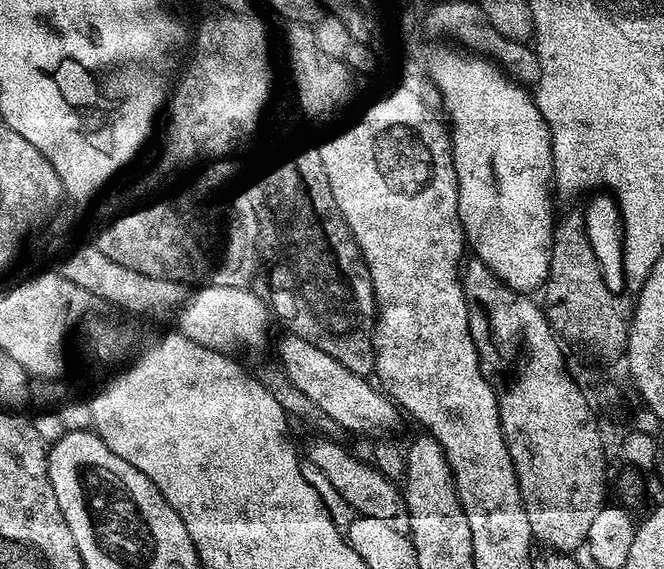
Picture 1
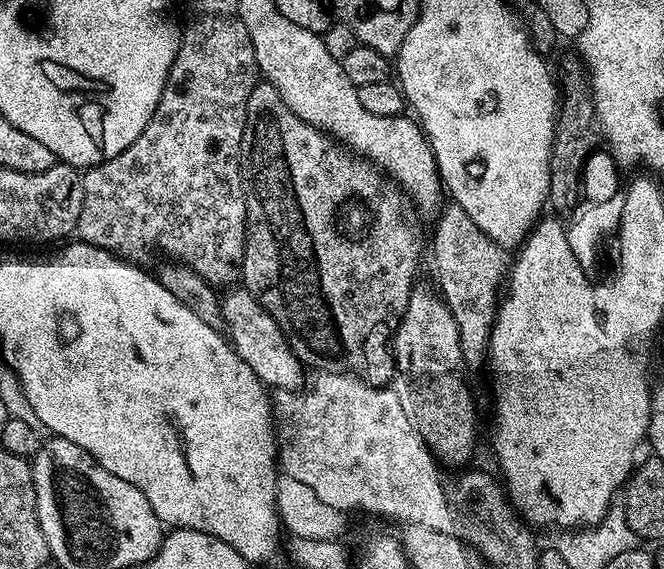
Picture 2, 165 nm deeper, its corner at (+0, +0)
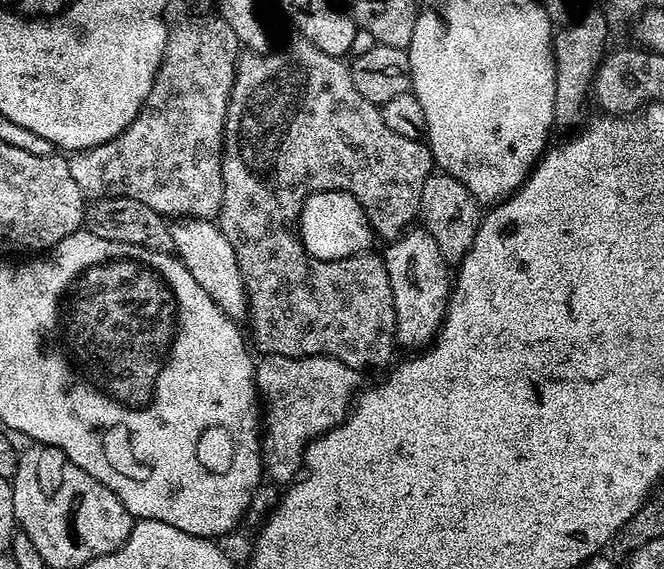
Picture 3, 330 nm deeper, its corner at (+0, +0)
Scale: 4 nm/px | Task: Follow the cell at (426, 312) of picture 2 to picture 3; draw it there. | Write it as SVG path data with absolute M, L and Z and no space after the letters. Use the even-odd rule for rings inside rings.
M423 226L409 227L389 244L392 245L382 252L382 259L394 298L395 343L412 348L408 350L420 350L431 345L440 327L444 325L450 295L450 265L442 250L438 250L438 242L434 242L432 235Z

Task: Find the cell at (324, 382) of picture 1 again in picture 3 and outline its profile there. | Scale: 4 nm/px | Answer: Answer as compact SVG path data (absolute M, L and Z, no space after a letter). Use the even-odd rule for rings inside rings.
M186 216L171 221L174 254L190 270L190 275L198 281L198 286L214 298L214 302L230 319L243 321L248 314L248 295L242 282L242 274L238 270L238 258L234 254L234 246L226 242L226 234L222 234L219 223L208 218Z

